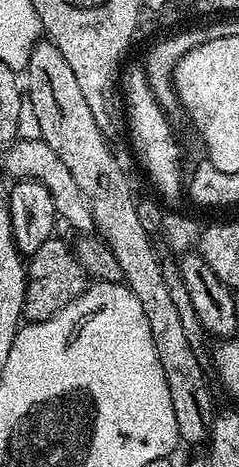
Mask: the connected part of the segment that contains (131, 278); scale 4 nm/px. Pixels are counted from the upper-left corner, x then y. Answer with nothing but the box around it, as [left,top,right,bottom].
[25,39,213,446]

